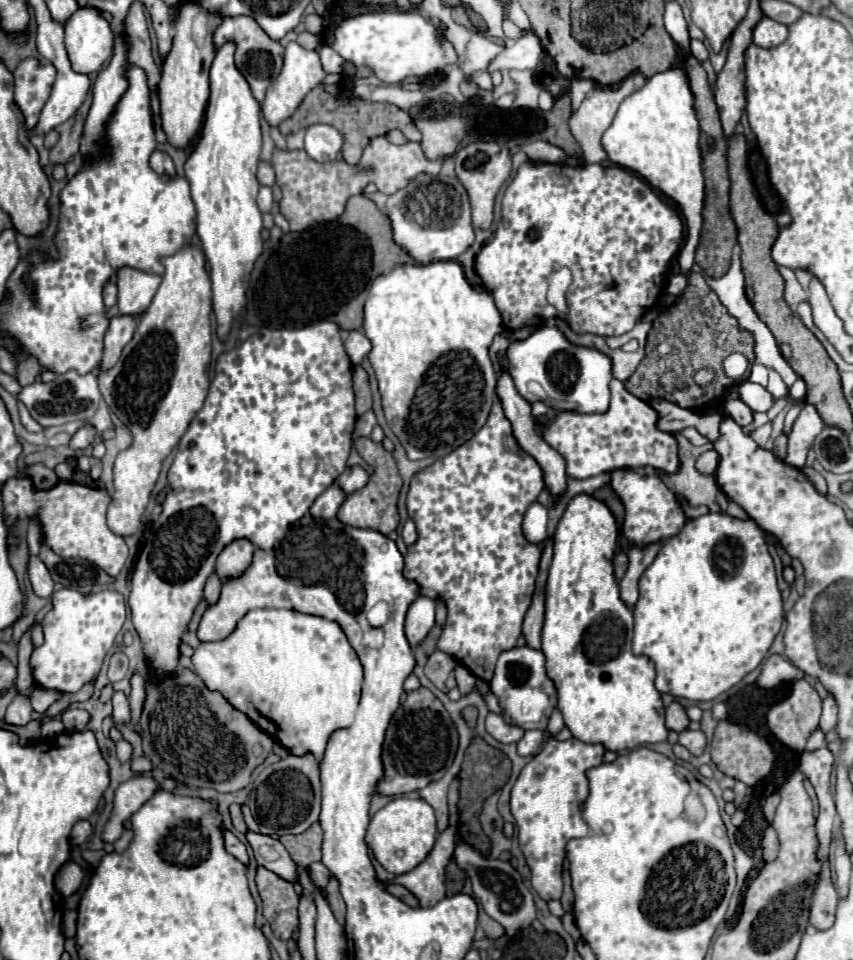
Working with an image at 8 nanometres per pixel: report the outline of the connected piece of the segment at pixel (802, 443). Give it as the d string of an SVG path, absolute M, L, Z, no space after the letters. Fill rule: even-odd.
M806 403L804 409L800 411L800 415L796 417L792 431L788 435L788 457L784 459L790 467L802 469L806 463L806 455L808 449L812 446L812 441L816 439L816 435L822 431L824 421L818 415L816 407Z

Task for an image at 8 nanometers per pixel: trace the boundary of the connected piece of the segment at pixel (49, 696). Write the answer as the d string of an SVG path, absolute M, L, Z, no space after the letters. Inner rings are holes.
M36 687L34 693L30 695L30 701L32 701L32 707L34 707L38 713L44 713L44 711L46 711L54 701L58 701L60 697L62 697L62 691Z

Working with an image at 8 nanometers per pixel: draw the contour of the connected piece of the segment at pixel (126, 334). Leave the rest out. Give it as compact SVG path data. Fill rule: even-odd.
M116 315L110 319L108 333L104 337L104 359L100 371L108 371L120 359L122 349L130 343L136 329L136 319L130 315Z

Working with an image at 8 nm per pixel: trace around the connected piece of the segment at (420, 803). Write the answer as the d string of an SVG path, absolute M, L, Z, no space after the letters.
M396 797L390 803L386 803L380 811L374 813L368 825L366 843L370 845L374 857L378 863L392 875L402 875L406 871L412 871L426 855L430 853L430 847L434 847L436 839L436 819L434 809L424 799L410 799L410 797Z

